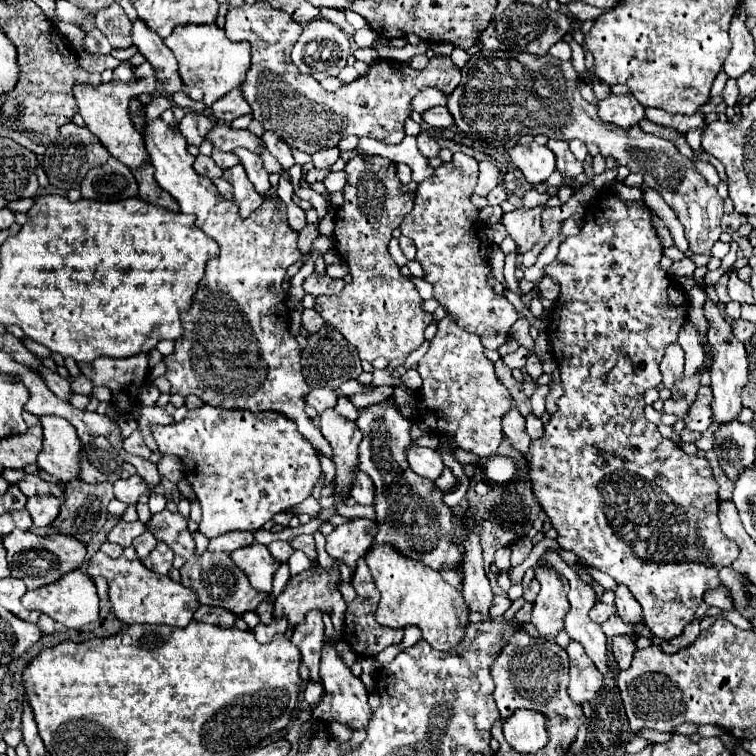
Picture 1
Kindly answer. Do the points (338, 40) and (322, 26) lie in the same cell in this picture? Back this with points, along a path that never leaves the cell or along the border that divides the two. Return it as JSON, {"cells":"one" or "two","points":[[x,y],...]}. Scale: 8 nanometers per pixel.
{"cells":"one","points":[[333,30]]}

